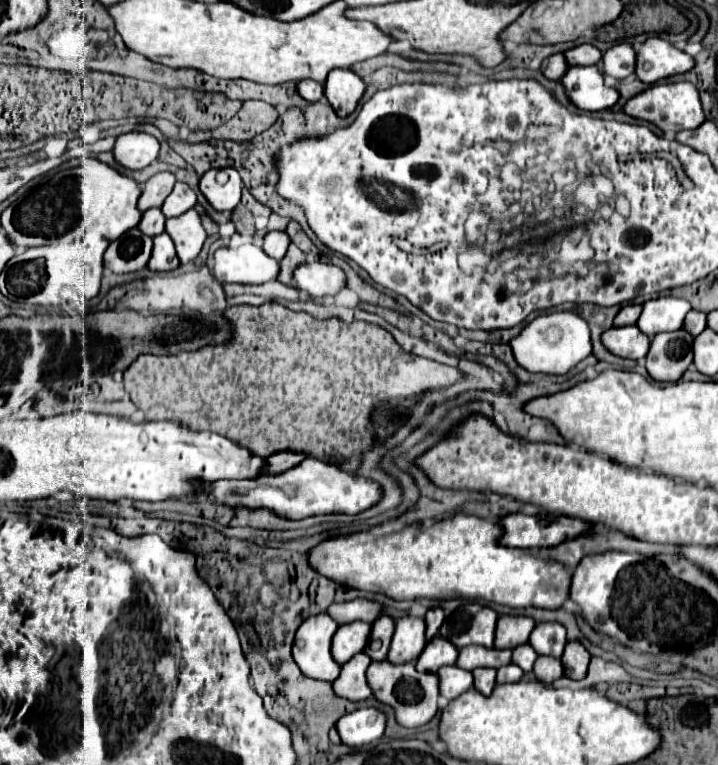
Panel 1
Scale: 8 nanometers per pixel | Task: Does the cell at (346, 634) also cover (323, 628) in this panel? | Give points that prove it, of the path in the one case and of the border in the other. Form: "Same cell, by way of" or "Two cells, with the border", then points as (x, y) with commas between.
Two cells, with the border (340, 626), (337, 629), (337, 631), (335, 631), (334, 637), (331, 641), (331, 655), (333, 656), (333, 659), (335, 659), (335, 661), (341, 666)

